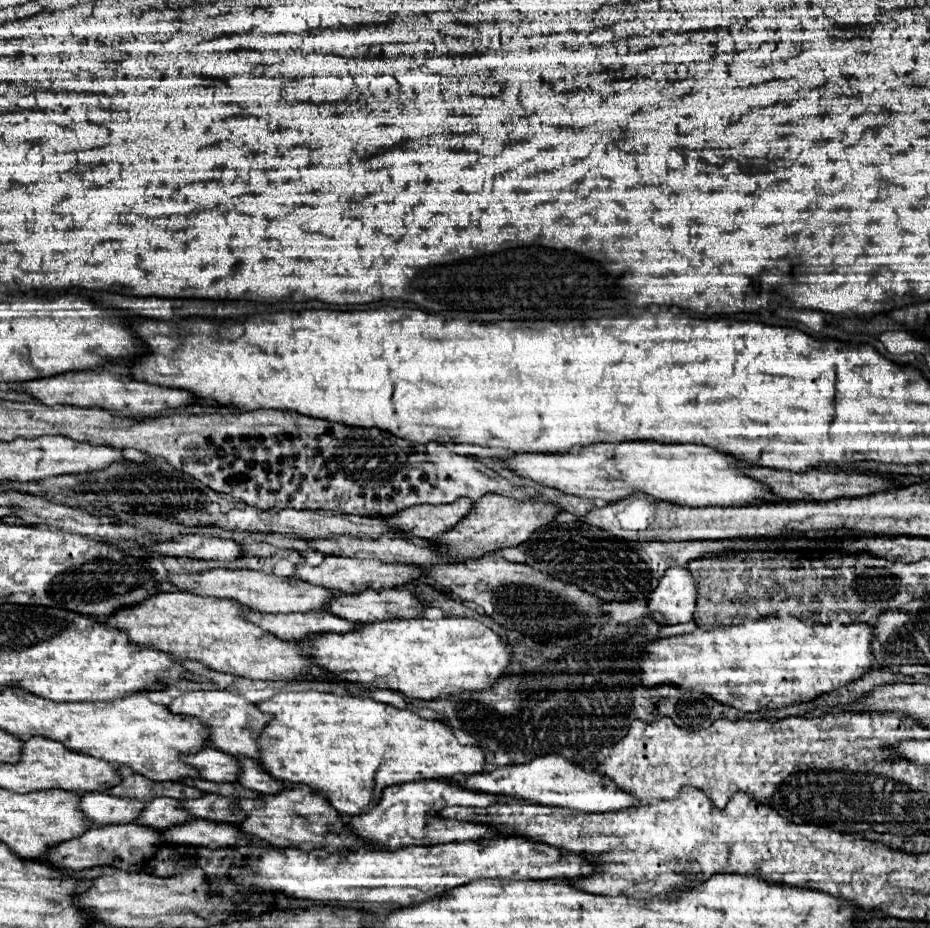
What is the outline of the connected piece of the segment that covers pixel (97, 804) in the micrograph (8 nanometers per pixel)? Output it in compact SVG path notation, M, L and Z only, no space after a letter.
M86 792L80 794L80 812L86 816L88 822L94 826L102 824L126 824L134 822L134 816L142 810L140 800L126 800L108 796L106 792Z

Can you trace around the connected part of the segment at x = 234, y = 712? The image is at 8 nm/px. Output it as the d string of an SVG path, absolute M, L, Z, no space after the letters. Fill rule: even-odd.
M226 690L188 692L188 694L174 698L174 702L168 706L168 710L172 714L194 716L202 724L206 724L210 728L208 742L212 744L212 748L222 750L232 756L248 756L248 758L258 756L256 754L258 746L254 744L254 736L258 736L258 732L262 732L262 724L266 724L266 714L264 712L258 714L258 708L254 708L254 704L246 702L242 696L230 694Z

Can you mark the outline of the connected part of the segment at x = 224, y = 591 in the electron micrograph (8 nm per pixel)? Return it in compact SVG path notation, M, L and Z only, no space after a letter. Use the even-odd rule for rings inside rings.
M214 568L206 574L192 574L192 576L170 576L166 582L172 582L180 590L188 590L202 596L216 596L216 598L232 598L244 606L250 606L258 612L272 612L272 614L290 614L290 612L308 612L308 610L324 610L328 602L334 598L334 592L322 586L304 584L302 580L294 578L278 578L268 576L254 570L226 570Z

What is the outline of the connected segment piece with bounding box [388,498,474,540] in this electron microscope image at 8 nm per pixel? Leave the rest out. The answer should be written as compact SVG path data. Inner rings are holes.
M458 498L452 504L438 506L414 506L406 508L398 516L390 516L390 524L398 524L398 528L406 528L410 536L436 540L436 536L452 530L462 518L466 518L474 510L474 500Z

